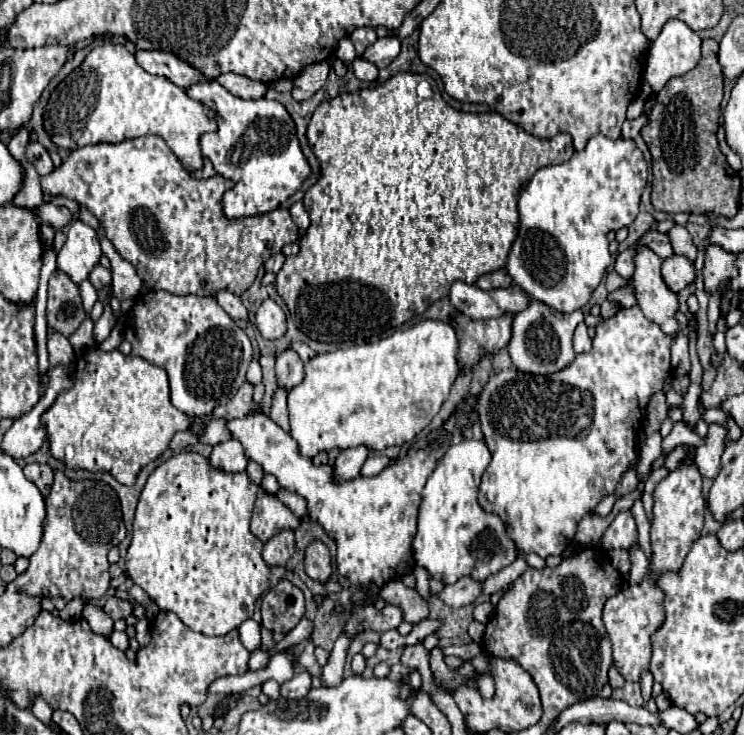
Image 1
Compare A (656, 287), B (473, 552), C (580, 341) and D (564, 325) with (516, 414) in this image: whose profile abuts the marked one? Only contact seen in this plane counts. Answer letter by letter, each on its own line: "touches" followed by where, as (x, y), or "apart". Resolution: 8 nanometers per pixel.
A: touches (654, 322)
B: touches (488, 511)
C: touches (588, 351)
D: touches (543, 374)

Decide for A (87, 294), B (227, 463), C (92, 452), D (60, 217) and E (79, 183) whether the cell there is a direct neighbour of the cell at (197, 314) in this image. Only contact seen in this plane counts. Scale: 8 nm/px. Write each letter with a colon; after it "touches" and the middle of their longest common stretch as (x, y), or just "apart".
A: apart
B: apart
C: touches (168, 383)
D: apart
E: touches (180, 294)

